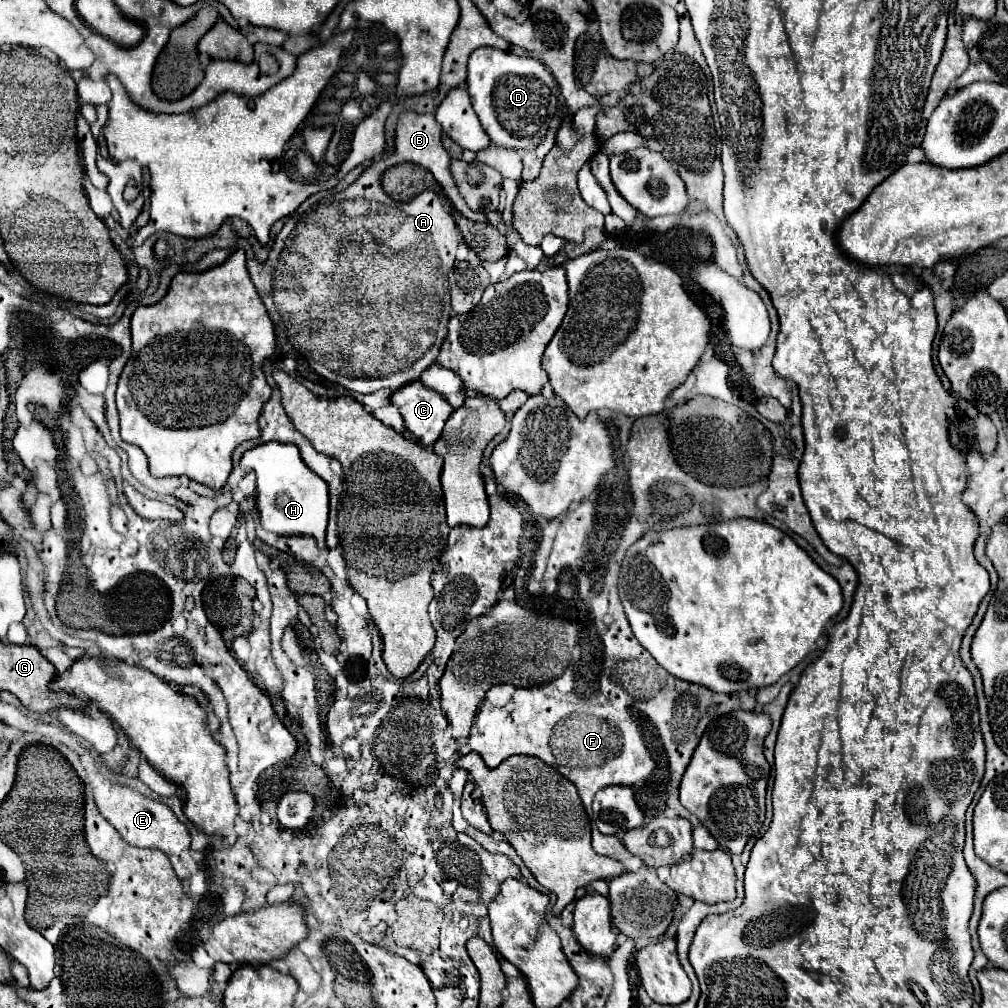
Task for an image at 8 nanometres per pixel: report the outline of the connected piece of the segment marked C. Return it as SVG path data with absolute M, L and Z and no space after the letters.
M411 382L411 384L395 390L395 392L391 394L391 402L393 402L395 406L399 406L399 412L401 412L401 416L403 416L403 422L405 422L407 430L409 430L423 446L433 444L433 442L441 436L443 424L445 424L445 420L449 418L449 414L453 412L451 404L449 404L441 394L437 394L435 390L425 388L421 382Z

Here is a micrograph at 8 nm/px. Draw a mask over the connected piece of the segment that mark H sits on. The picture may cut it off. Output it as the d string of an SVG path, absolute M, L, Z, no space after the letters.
M267 442L261 444L249 452L243 454L241 466L249 466L257 474L257 508L261 526L275 534L311 534L317 538L319 548L325 548L325 528L327 528L327 516L329 516L329 488L325 480L315 476L309 468L305 468L299 450L293 444L281 444L281 442Z

